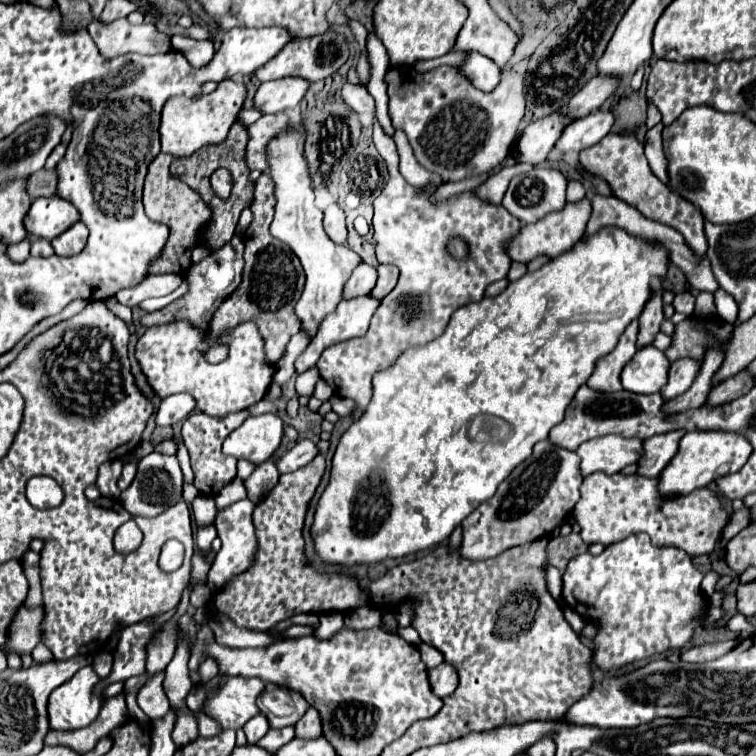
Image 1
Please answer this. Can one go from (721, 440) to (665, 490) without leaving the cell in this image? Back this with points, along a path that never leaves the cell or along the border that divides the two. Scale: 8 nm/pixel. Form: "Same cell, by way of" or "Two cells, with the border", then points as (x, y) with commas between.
Same cell, by way of (720, 456), (678, 480)

